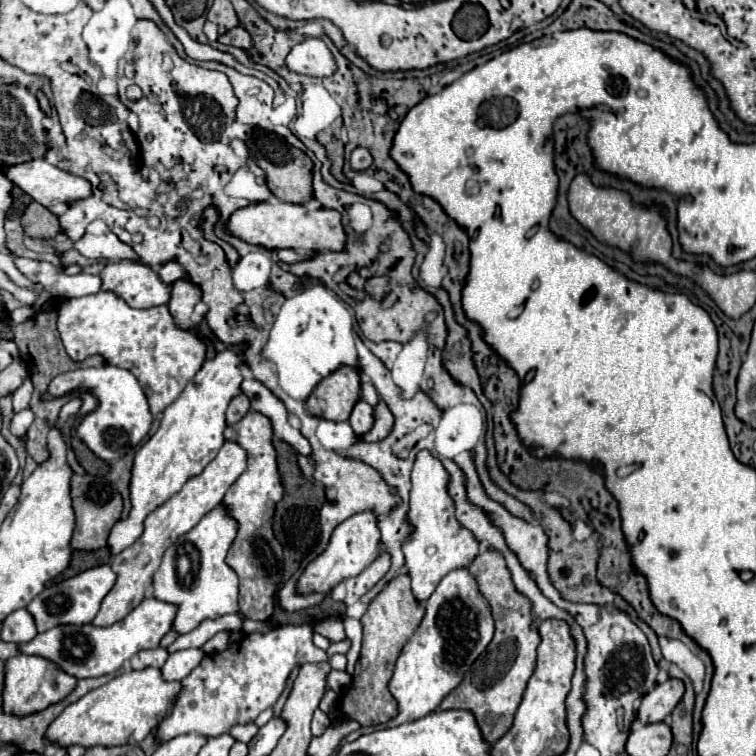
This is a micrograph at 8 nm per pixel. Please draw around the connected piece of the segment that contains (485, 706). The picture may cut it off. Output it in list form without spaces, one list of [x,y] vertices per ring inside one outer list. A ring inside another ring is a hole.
[[[488,549],[486,553],[478,555],[468,569],[476,577],[480,593],[490,603],[496,631],[488,649],[482,653],[482,657],[474,661],[472,669],[464,675],[462,683],[452,693],[448,693],[448,697],[444,697],[444,701],[440,703],[440,709],[470,711],[476,717],[476,723],[482,731],[484,741],[488,745],[494,745],[512,727],[514,713],[520,705],[526,683],[536,667],[536,647],[540,643],[540,635],[538,631],[530,629],[534,619],[530,611],[530,601],[514,589],[510,571],[506,569],[504,557],[498,551]]]

